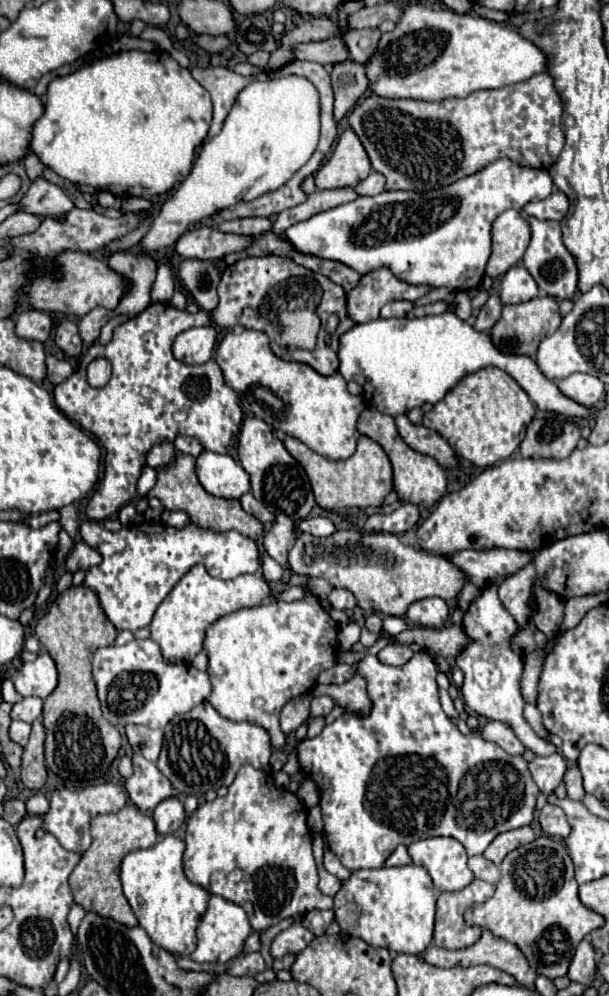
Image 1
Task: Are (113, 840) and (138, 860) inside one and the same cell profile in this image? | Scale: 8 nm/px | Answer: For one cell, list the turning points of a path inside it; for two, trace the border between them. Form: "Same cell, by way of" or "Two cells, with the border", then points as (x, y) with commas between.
Two cells, with the border (138, 924), (137, 918), (122, 890), (120, 866), (122, 860), (129, 853), (139, 849), (150, 849), (157, 843), (159, 837)

